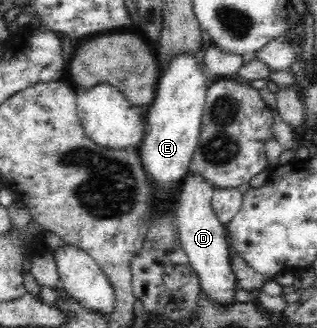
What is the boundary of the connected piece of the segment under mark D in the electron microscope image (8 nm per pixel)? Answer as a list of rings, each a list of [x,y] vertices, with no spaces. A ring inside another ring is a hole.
[[[187,173],[182,180],[179,196],[176,197],[177,215],[176,229],[178,238],[191,267],[199,276],[200,289],[221,306],[235,303],[233,293],[237,289],[238,279],[231,269],[231,246],[226,235],[226,226],[221,224],[212,208],[212,195],[215,188],[205,182],[201,176]],[[236,284],[236,285],[235,285]]]

